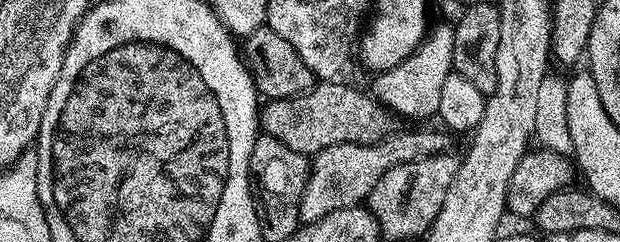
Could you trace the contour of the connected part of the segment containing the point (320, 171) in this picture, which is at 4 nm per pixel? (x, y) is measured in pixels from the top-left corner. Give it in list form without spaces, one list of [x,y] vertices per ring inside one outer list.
[[[399,130],[378,144],[328,146],[323,152],[313,157],[310,177],[298,203],[299,221],[313,222],[332,214],[332,210],[361,205],[369,197],[372,186],[376,186],[378,179],[388,170],[392,170],[392,166],[447,151],[451,147],[449,140],[451,137],[445,131],[442,132]]]

